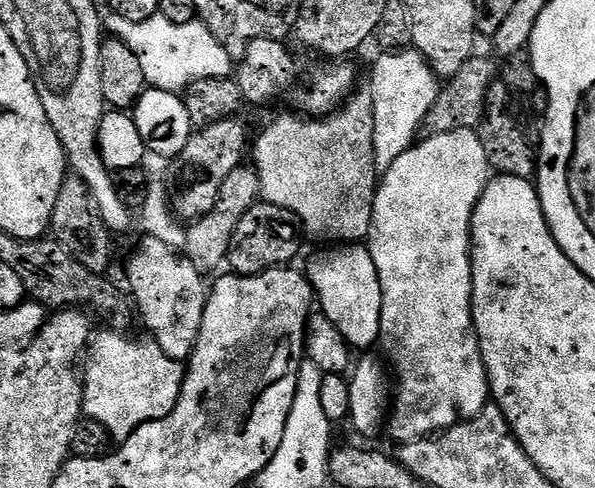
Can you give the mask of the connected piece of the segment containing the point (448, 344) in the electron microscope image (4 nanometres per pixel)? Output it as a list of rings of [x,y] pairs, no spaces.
[[[459,130],[459,131],[458,131],[458,132],[446,132],[446,133],[445,133],[445,134],[434,134],[434,135],[431,135],[431,136],[428,136],[428,137],[425,137],[425,138],[424,138],[424,139],[423,139],[423,140],[420,140],[420,141],[417,141],[417,142],[416,142],[416,143],[415,143],[415,144],[414,144],[414,145],[412,145],[412,146],[411,146],[411,147],[410,147],[410,149],[409,149],[409,150],[407,150],[407,151],[406,151],[406,152],[402,152],[402,156],[398,156],[398,160],[394,160],[394,164],[393,164],[393,165],[392,165],[392,166],[391,166],[391,168],[390,168],[390,169],[389,169],[389,170],[385,170],[385,171],[383,171],[383,174],[382,174],[382,177],[381,177],[381,178],[380,178],[380,179],[379,179],[379,182],[378,182],[378,185],[377,185],[377,187],[376,187],[376,199],[375,199],[375,200],[374,200],[374,212],[373,212],[373,213],[372,213],[372,230],[371,230],[371,231],[370,231],[370,233],[368,233],[368,237],[367,237],[367,241],[368,241],[368,242],[369,242],[369,243],[370,243],[370,249],[371,249],[371,251],[372,251],[372,255],[373,255],[373,256],[374,256],[374,268],[378,268],[378,280],[379,280],[379,281],[380,281],[380,283],[381,283],[381,284],[382,284],[382,324],[381,324],[381,325],[380,325],[380,341],[379,341],[379,345],[380,345],[380,346],[381,346],[381,347],[383,347],[383,346],[384,346],[384,354],[385,354],[385,355],[384,355],[384,354],[383,354],[383,357],[384,357],[384,358],[385,358],[385,359],[387,359],[387,361],[388,361],[388,362],[389,362],[389,363],[390,363],[390,366],[391,366],[391,362],[390,362],[390,361],[392,361],[392,366],[393,366],[393,367],[392,367],[392,366],[391,366],[391,369],[392,369],[392,370],[393,370],[393,371],[394,371],[394,374],[395,374],[395,370],[394,370],[394,369],[396,369],[396,374],[397,374],[397,376],[398,376],[398,377],[400,377],[400,379],[398,379],[398,380],[397,380],[397,382],[396,382],[396,379],[395,379],[395,382],[394,382],[394,401],[393,401],[393,402],[392,402],[392,403],[391,403],[391,406],[390,406],[390,417],[389,417],[389,418],[388,418],[388,419],[387,419],[387,422],[386,422],[386,434],[389,434],[389,436],[390,436],[390,437],[392,437],[392,438],[393,438],[393,440],[394,440],[394,441],[396,441],[396,444],[403,444],[403,443],[406,443],[406,442],[413,442],[413,441],[414,441],[414,440],[418,440],[418,439],[419,439],[419,438],[427,438],[427,437],[429,437],[429,436],[435,436],[435,435],[437,435],[437,434],[439,434],[439,433],[440,433],[440,431],[442,431],[442,430],[449,430],[449,428],[450,428],[450,427],[451,427],[451,426],[459,426],[459,425],[460,425],[460,423],[461,423],[461,422],[466,422],[466,421],[468,421],[468,419],[469,419],[469,418],[473,418],[473,417],[474,417],[474,416],[475,416],[475,414],[479,414],[479,413],[480,413],[480,411],[481,411],[481,410],[483,410],[483,409],[484,409],[484,407],[485,407],[485,406],[487,406],[487,405],[489,405],[489,402],[490,402],[490,391],[489,391],[489,389],[488,389],[488,373],[487,373],[487,372],[486,372],[486,368],[485,368],[485,367],[484,367],[484,361],[483,361],[483,360],[482,360],[482,352],[481,352],[481,351],[480,351],[480,341],[479,341],[479,340],[478,340],[478,336],[477,336],[477,335],[476,335],[476,329],[475,329],[475,328],[474,328],[474,324],[473,324],[473,323],[472,323],[472,214],[473,214],[473,212],[475,212],[475,210],[476,210],[476,205],[477,205],[477,204],[478,204],[478,200],[479,200],[479,199],[480,199],[480,197],[481,197],[481,196],[482,196],[482,192],[483,192],[483,191],[484,191],[484,190],[485,190],[485,188],[487,188],[487,187],[488,187],[488,183],[489,183],[489,181],[490,181],[490,167],[489,167],[489,164],[488,164],[488,161],[487,161],[487,160],[486,160],[486,152],[485,152],[485,151],[484,151],[484,149],[483,149],[483,148],[482,148],[482,140],[481,140],[481,139],[480,139],[480,136],[479,136],[479,133],[477,133],[477,131],[476,131],[476,130]]]

